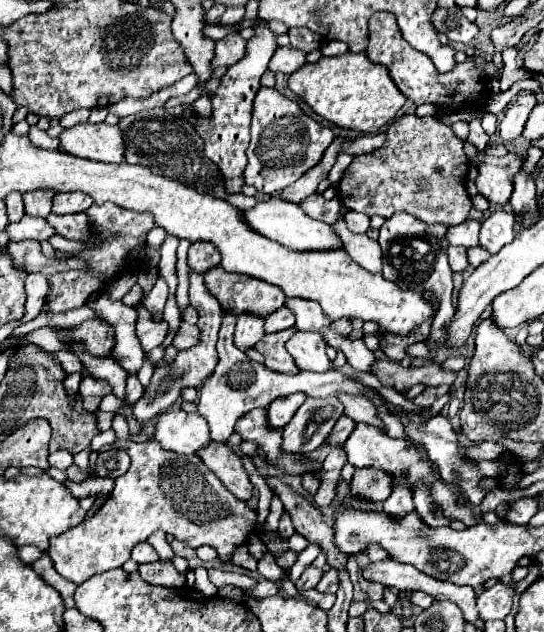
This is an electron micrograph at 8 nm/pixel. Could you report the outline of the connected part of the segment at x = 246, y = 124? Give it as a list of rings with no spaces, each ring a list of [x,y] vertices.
[[[266,22],[256,28],[256,36],[248,40],[246,56],[230,66],[220,78],[218,90],[212,94],[212,114],[210,118],[196,116],[196,132],[204,140],[206,156],[220,168],[224,176],[226,192],[238,194],[244,186],[244,168],[246,168],[246,148],[250,142],[250,120],[252,120],[252,100],[260,90],[260,76],[268,68],[268,60],[276,50],[276,34],[266,28]]]

